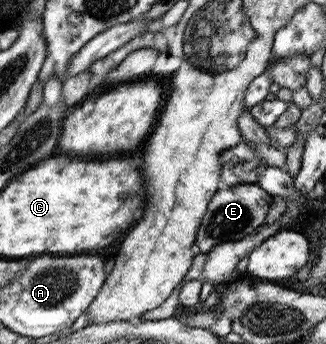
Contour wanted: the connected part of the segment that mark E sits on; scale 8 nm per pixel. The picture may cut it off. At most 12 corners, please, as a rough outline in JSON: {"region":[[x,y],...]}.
{"region":[[257,184],[220,190],[194,247],[206,253],[265,221],[274,196]]}

